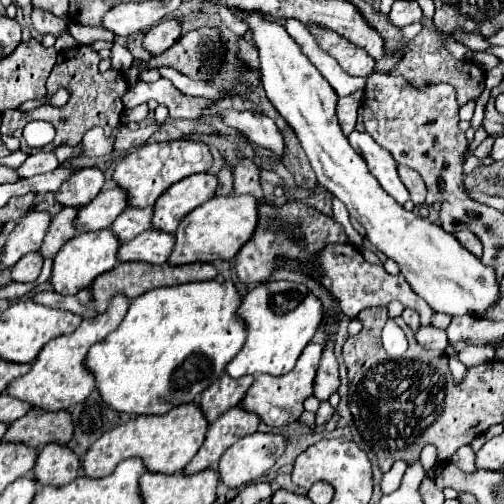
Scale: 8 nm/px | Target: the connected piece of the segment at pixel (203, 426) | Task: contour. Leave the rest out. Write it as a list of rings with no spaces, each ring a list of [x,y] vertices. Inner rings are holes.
[[[196,402],[182,404],[172,408],[170,412],[162,416],[152,416],[152,414],[142,414],[126,424],[120,424],[106,434],[102,434],[88,450],[84,458],[84,474],[92,478],[102,478],[114,472],[114,468],[126,460],[126,458],[142,458],[146,464],[146,470],[150,472],[164,472],[164,474],[174,474],[182,472],[186,464],[194,458],[194,454],[200,450],[206,430],[208,430],[208,420],[202,416],[202,408]]]

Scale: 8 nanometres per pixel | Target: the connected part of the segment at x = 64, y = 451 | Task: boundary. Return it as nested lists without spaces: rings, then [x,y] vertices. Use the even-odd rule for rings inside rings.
[[[50,442],[38,450],[38,460],[34,466],[34,478],[40,484],[64,486],[78,476],[80,460],[74,450],[66,444]]]

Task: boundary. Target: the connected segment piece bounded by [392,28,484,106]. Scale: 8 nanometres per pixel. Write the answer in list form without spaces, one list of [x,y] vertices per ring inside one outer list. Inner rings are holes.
[[[422,28],[422,32],[410,42],[404,60],[392,72],[406,76],[406,80],[410,80],[410,84],[414,84],[414,86],[428,86],[428,84],[438,84],[438,82],[452,84],[456,90],[458,102],[462,106],[466,100],[480,96],[480,92],[484,88],[484,70],[478,68],[472,60],[464,60],[464,62],[454,60],[442,46],[442,34],[444,32],[440,32],[440,30],[430,32],[430,30]]]

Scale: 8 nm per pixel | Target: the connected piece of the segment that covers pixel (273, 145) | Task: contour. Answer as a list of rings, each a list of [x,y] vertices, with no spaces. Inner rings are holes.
[[[226,110],[222,114],[222,120],[230,126],[236,128],[238,132],[242,132],[248,140],[252,140],[254,144],[272,150],[278,158],[286,156],[286,144],[284,138],[280,134],[280,130],[276,128],[274,120],[268,118],[266,114],[260,112],[252,112],[252,110],[244,110],[244,112],[236,112],[236,110]]]

